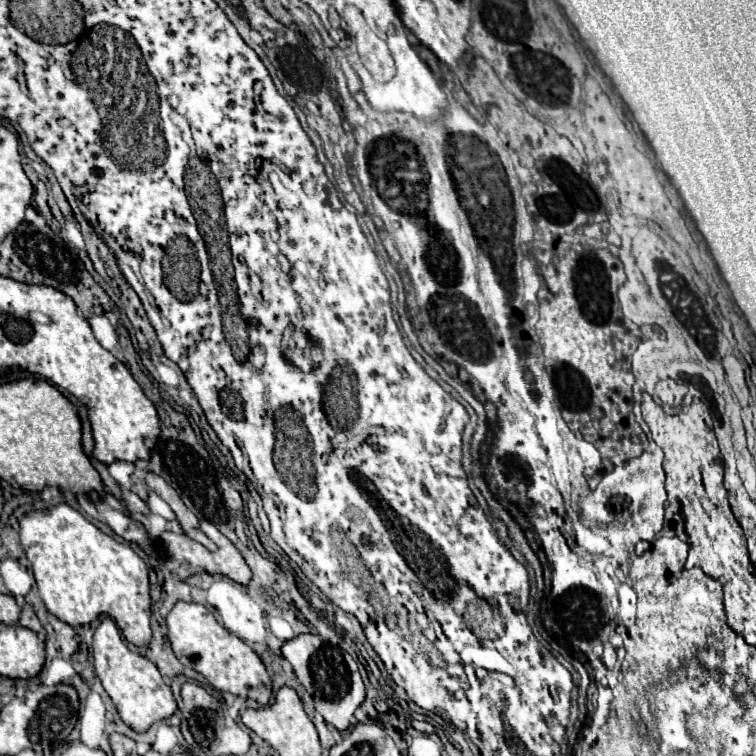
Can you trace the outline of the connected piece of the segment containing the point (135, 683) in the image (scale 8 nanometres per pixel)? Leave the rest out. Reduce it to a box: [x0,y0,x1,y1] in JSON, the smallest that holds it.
[94,618,176,734]

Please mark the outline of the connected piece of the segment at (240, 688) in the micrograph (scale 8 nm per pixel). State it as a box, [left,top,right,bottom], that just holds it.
[166,602,272,706]

